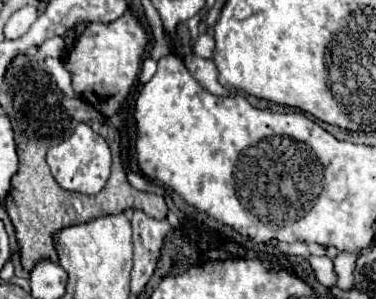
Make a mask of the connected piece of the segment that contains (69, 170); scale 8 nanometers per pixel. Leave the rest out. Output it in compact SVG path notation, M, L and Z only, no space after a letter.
M80 123L78 129L68 139L50 147L48 151L48 167L56 183L62 189L84 193L84 195L86 191L98 191L98 193L102 191L102 187L110 177L110 163L112 159L110 159L110 147L106 139L94 133L86 123Z

